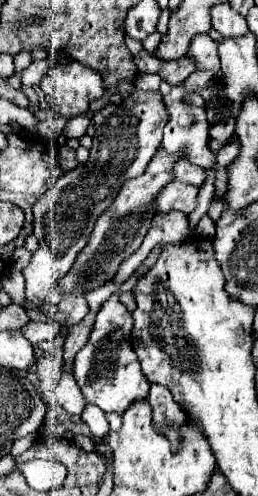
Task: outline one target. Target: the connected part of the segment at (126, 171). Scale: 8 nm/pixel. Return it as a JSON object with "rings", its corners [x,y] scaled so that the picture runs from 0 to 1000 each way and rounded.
{"rings":[[[516,181],[508,194],[430,206],[360,230],[360,294],[337,331],[244,351],[213,375],[159,395],[128,419],[128,472],[151,484],[151,504],[128,512],[97,556],[97,601],[136,617],[167,617],[182,589],[275,544],[298,512],[337,496],[368,444],[422,419],[469,371],[547,355],[609,306],[632,258],[655,246],[655,226],[632,214],[616,181]]]}

